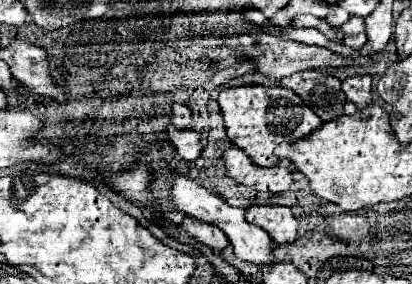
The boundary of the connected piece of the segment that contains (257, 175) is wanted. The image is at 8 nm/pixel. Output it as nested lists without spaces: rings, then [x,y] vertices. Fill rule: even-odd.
[[[231,147],[225,153],[225,167],[227,175],[237,179],[237,183],[243,183],[247,187],[253,187],[257,191],[269,191],[269,193],[285,193],[293,185],[293,173],[283,167],[271,167],[263,169],[245,155],[245,151]]]

